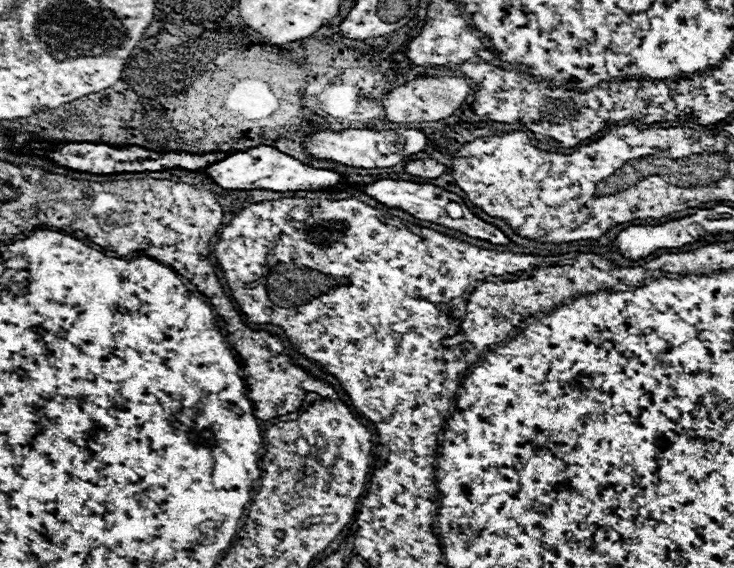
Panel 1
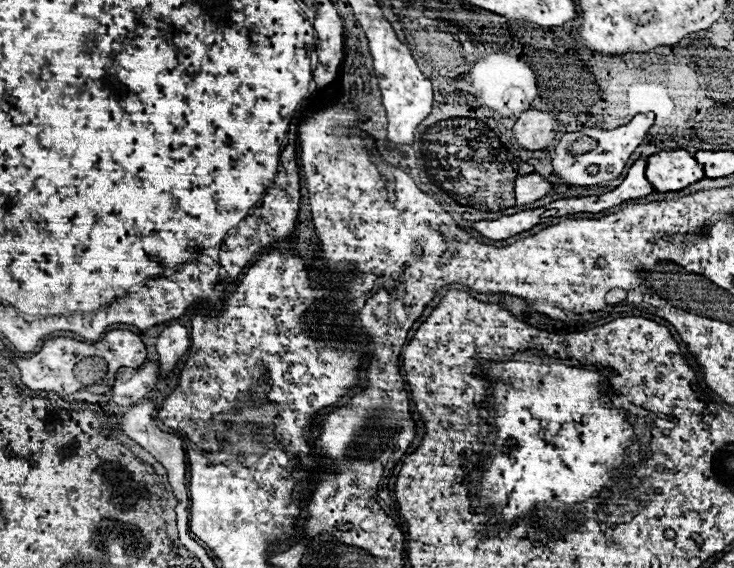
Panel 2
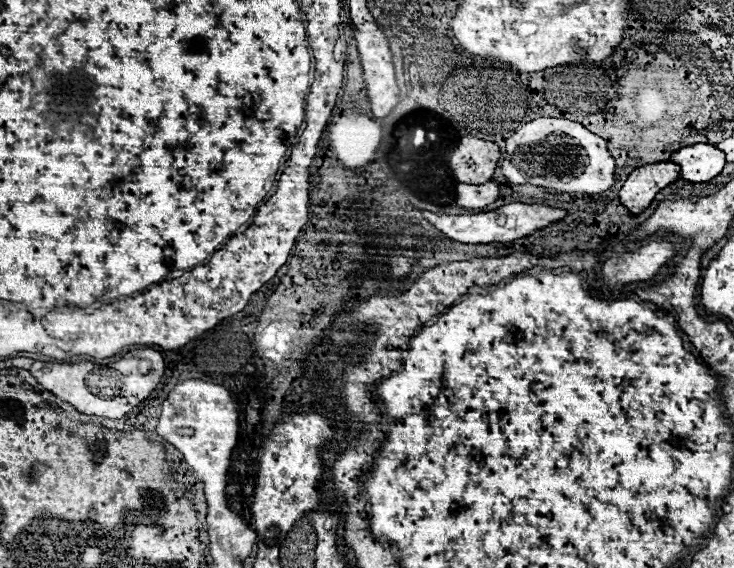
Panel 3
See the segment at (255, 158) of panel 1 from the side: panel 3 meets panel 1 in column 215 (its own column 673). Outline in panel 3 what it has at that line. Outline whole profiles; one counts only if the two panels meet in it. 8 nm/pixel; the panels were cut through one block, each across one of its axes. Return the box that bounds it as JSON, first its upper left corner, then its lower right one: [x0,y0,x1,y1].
[620,162,680,214]

